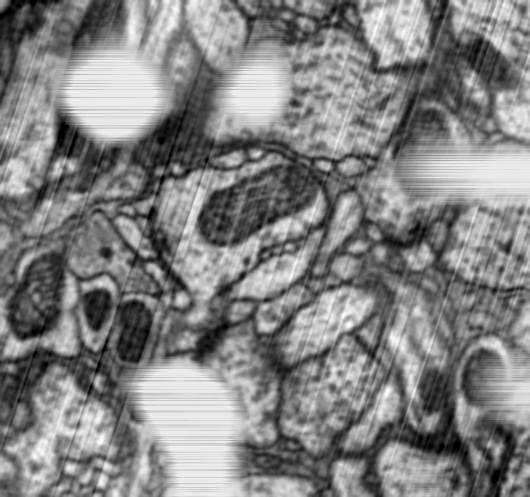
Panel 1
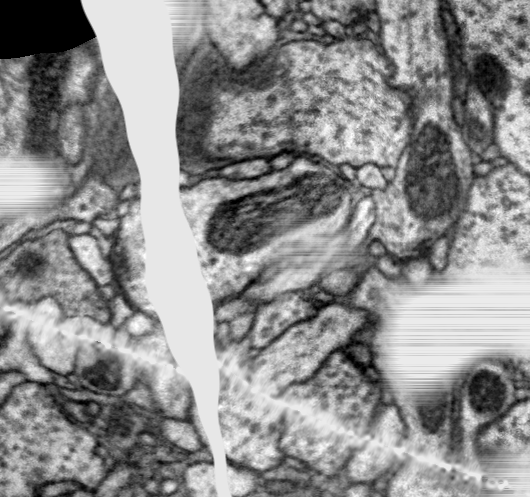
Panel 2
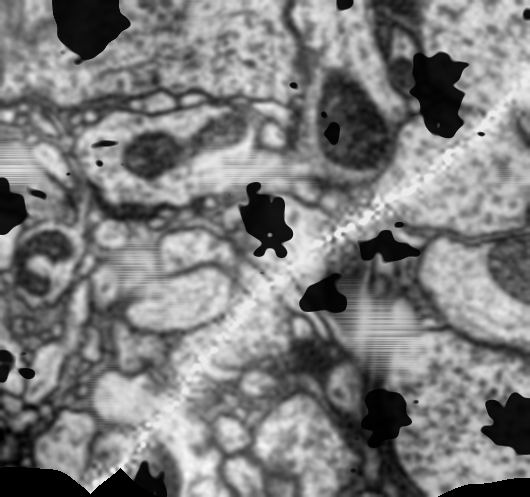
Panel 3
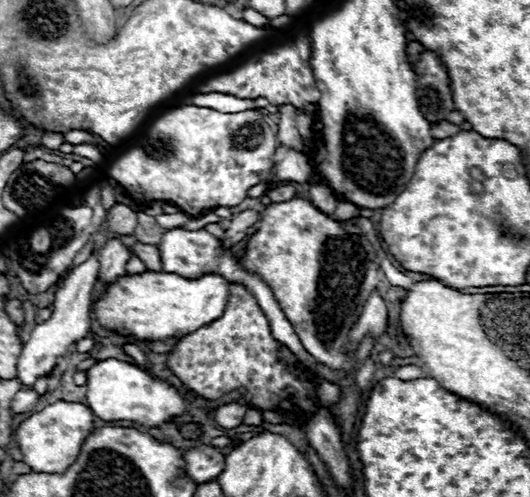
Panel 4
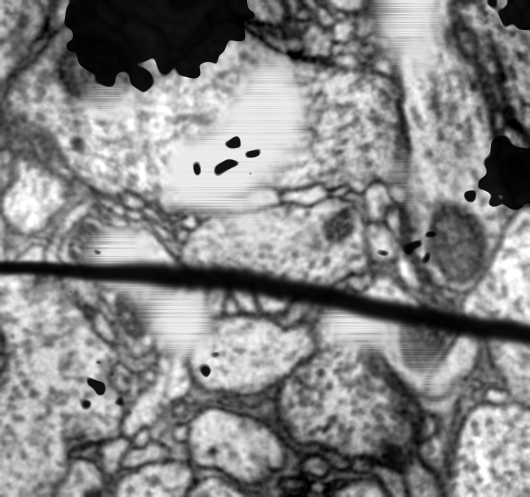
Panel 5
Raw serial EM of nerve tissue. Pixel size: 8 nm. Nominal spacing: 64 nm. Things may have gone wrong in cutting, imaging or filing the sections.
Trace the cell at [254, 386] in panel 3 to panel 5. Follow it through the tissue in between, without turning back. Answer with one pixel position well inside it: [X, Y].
[314, 466]

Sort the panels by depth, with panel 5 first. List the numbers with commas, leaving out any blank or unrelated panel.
5, 4, 3, 2, 1

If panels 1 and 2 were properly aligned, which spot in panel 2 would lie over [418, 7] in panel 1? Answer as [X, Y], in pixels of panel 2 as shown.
[434, 23]

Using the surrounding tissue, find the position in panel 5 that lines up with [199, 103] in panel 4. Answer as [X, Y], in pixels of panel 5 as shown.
[286, 197]

